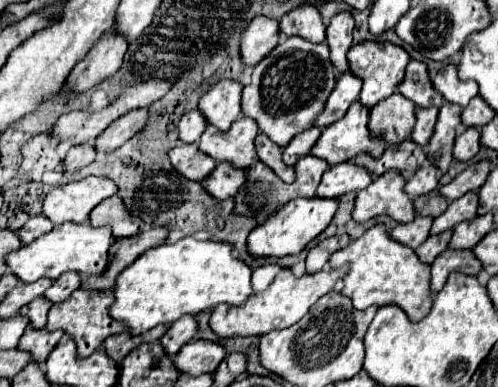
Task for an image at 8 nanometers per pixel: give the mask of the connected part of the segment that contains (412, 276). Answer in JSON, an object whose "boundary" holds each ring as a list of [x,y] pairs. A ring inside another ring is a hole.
{"boundary":[[[384,224],[372,226],[358,240],[352,240],[346,248],[338,250],[334,256],[330,256],[330,264],[332,268],[350,264],[350,270],[344,276],[342,294],[348,296],[358,310],[364,310],[372,304],[396,304],[410,316],[410,320],[416,322],[432,308],[434,294],[430,290],[430,264],[424,264],[418,254],[410,250],[410,246],[394,242]]]}

